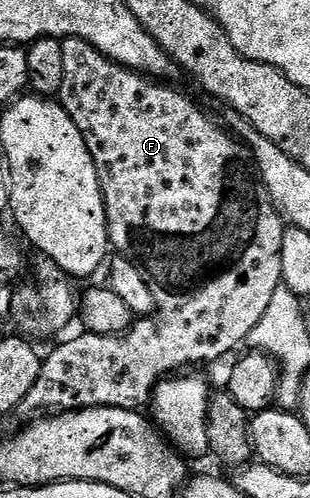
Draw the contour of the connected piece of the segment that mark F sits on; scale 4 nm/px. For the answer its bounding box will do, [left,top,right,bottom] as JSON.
[20,38,286,412]

